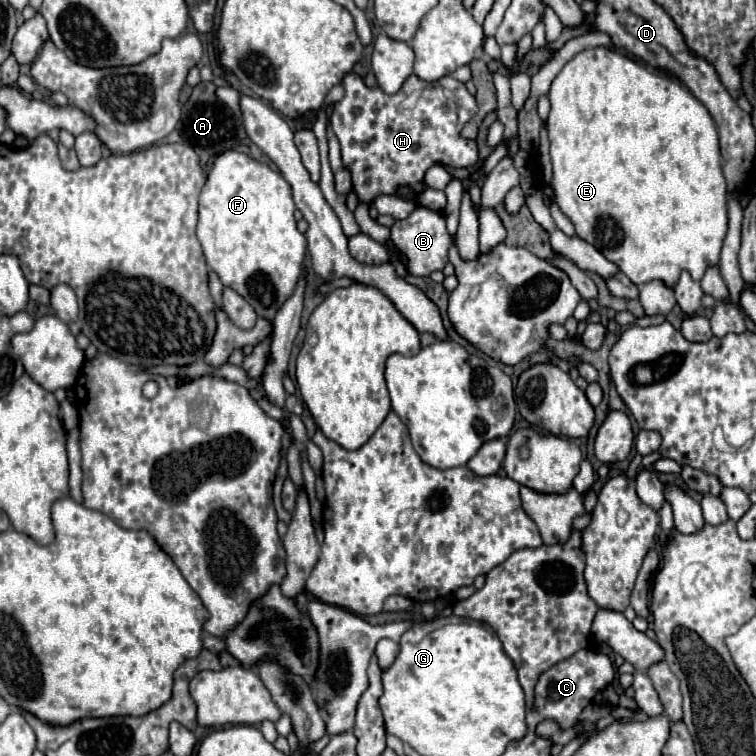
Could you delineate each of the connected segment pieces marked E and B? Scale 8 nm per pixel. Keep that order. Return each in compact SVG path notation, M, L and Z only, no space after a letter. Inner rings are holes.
M603 46L575 54L565 64L565 68L555 76L549 90L549 100L551 112L547 118L547 132L551 140L553 188L557 186L557 204L561 212L573 222L577 236L595 246L607 260L617 264L617 268L637 286L651 280L661 280L663 284L673 288L679 280L681 270L687 270L693 280L701 280L705 270L719 262L719 252L723 246L723 238L727 234L727 184L721 170L717 128L707 108L699 100L695 100L695 96L685 86L681 86L681 82L655 74L653 70Z
M417 206L405 220L395 220L391 226L391 242L407 258L407 270L411 276L429 276L435 270L443 270L449 262L449 248L455 242L455 236L447 232L445 216L441 212Z

